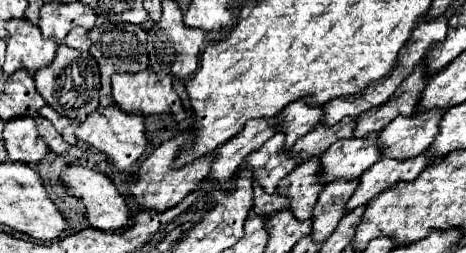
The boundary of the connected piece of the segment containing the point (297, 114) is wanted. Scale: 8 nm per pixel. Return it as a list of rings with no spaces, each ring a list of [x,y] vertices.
[[[307,100],[291,102],[279,114],[281,114],[279,130],[287,134],[285,148],[291,148],[297,142],[297,138],[301,138],[309,130],[313,130],[325,116],[323,106],[311,106]]]

